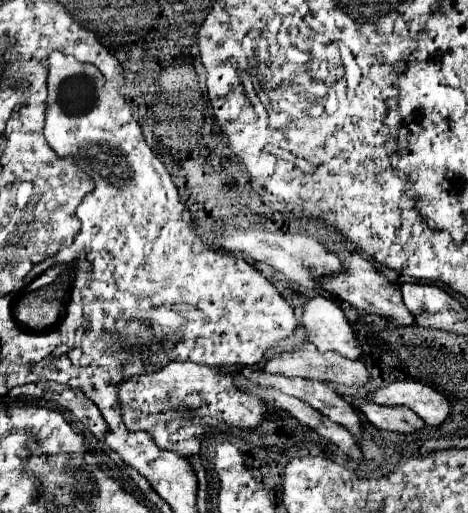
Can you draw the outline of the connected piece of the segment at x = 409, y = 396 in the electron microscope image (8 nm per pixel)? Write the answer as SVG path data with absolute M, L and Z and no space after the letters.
M402 381L380 387L374 395L374 403L380 405L404 405L410 407L426 425L442 425L450 415L450 403L436 389L420 381Z

